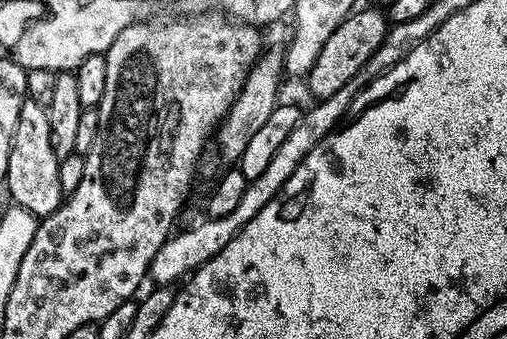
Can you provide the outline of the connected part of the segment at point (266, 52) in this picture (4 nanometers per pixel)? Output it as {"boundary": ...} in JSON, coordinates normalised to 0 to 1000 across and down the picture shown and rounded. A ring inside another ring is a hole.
{"boundary":[[[548,59],[527,80],[527,130],[515,145],[515,156],[505,168],[503,186],[491,201],[479,254],[458,304],[452,307],[442,351],[428,375],[422,401],[422,419],[426,413],[430,442],[442,469],[471,475],[487,445],[501,395],[525,366],[533,336],[544,319],[552,289],[548,286],[548,260],[552,236],[562,215],[560,183],[572,115],[574,74],[570,68]]]}

